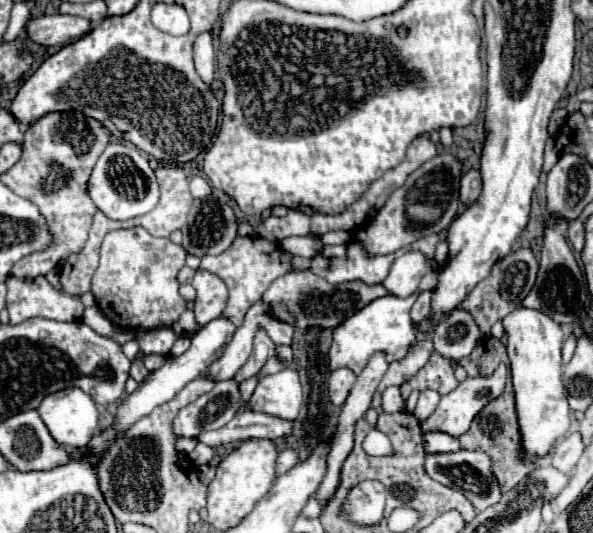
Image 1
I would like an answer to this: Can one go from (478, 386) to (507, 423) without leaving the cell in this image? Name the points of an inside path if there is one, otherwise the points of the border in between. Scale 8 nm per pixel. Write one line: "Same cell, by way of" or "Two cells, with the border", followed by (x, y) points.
Two cells, with the border (459, 438), (470, 429), (477, 413), (489, 401), (499, 397), (505, 390), (506, 385)

